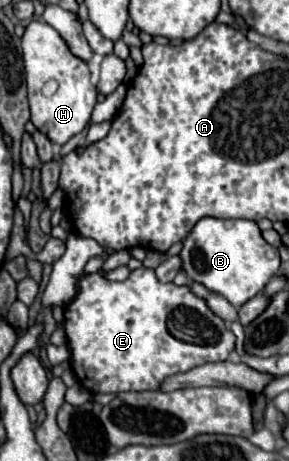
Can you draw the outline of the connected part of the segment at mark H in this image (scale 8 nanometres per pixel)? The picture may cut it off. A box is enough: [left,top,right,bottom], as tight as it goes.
[22,19,98,145]

